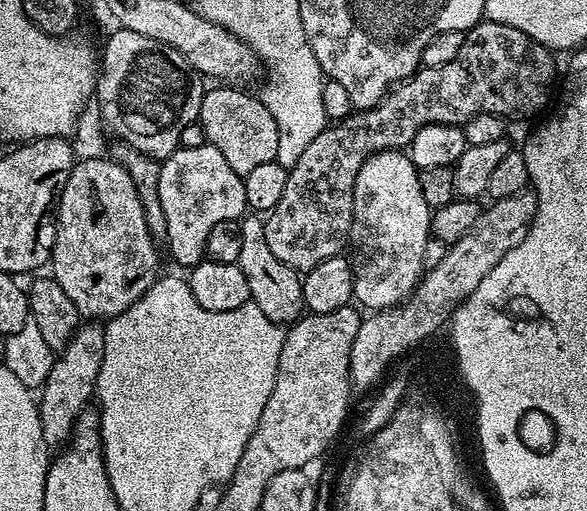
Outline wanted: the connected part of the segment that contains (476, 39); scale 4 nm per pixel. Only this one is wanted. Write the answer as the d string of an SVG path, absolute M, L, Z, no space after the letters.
M482 19L474 28L466 29L463 37L463 45L457 54L457 58L453 62L445 62L445 66L437 66L436 68L420 67L418 72L407 80L402 80L400 84L396 84L381 102L377 102L372 108L364 108L362 110L352 111L350 116L332 123L324 132L317 134L317 138L313 138L313 142L309 142L309 146L303 153L301 158L297 158L297 162L287 173L287 181L285 182L285 190L281 194L281 199L277 201L277 206L273 206L271 212L266 213L263 225L265 226L265 239L269 241L269 250L273 250L273 255L281 262L285 262L285 266L295 269L300 274L306 274L309 270L313 270L313 266L317 266L317 262L325 262L325 258L333 258L340 255L349 244L351 235L351 219L353 218L353 186L357 182L357 170L361 170L361 166L373 154L378 152L386 152L388 150L403 150L413 142L413 136L417 134L423 126L430 124L458 124L460 126L469 122L469 118L473 118L477 114L497 114L504 118L512 118L511 116L535 116L547 104L547 99L551 96L551 87L555 84L555 60L552 49L541 46L533 38L529 38L529 34L521 34L521 30L513 30L513 26L505 26L501 22L493 22L489 19Z

